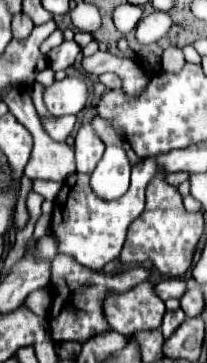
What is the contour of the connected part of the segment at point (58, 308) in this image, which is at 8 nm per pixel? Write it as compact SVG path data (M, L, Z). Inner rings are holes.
M58 254L52 260L52 308L50 308L50 330L54 342L86 342L94 334L110 330L106 318L102 318L102 298L114 290L114 294L122 294L126 290L132 290L140 282L148 280L152 274L146 266L132 266L130 270L124 270L120 274L102 274L98 270L86 270L84 266L78 266L74 258L66 258L66 254Z

